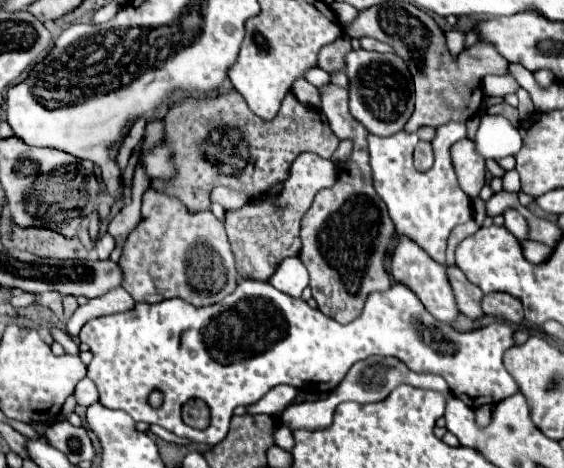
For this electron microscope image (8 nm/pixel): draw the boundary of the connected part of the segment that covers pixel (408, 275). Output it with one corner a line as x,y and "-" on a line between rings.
402,237
392,253
392,267
390,267
390,273
396,281
408,285
418,297
420,301
424,303
424,307
442,323
448,323
452,325
456,319
458,319
458,307
456,307
456,297
454,297
454,291
450,287
450,281
446,277
446,265
440,265
436,263
424,249
420,249
414,241

